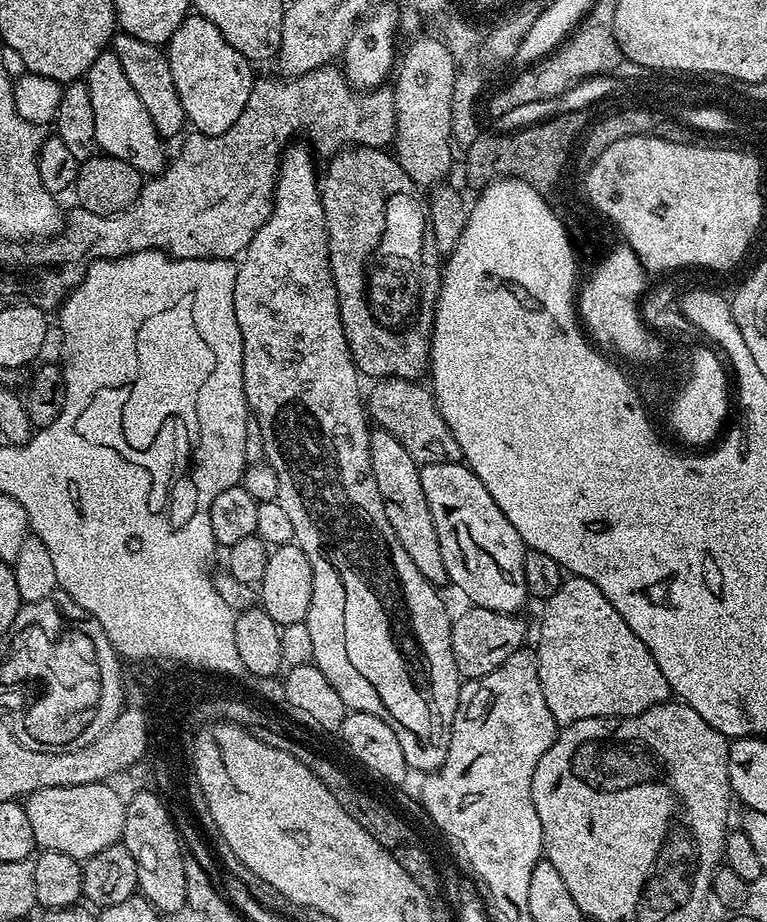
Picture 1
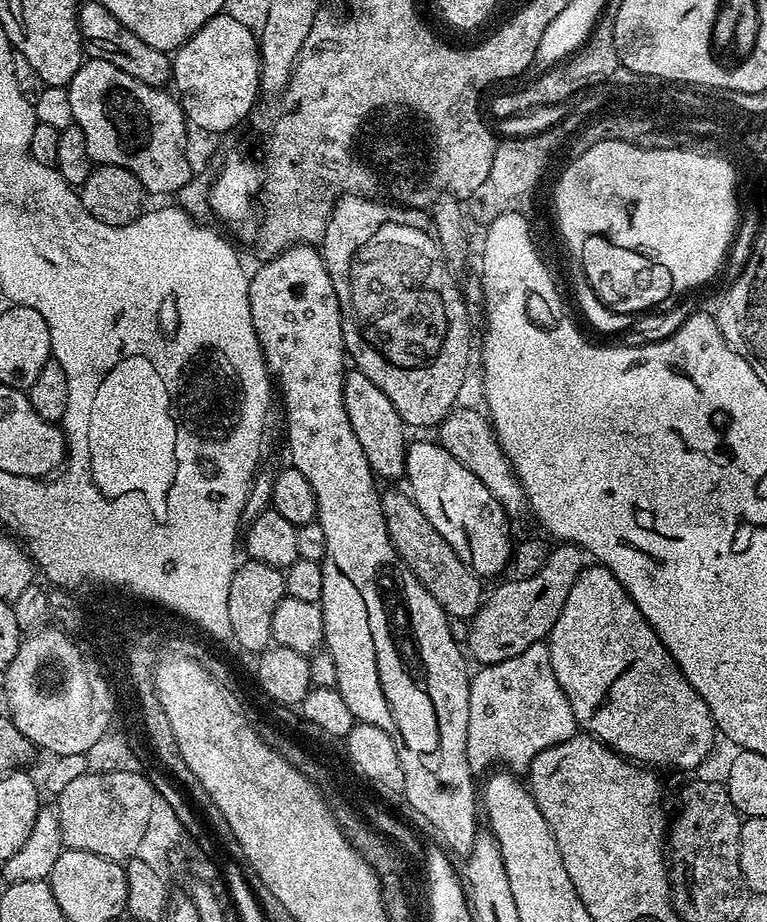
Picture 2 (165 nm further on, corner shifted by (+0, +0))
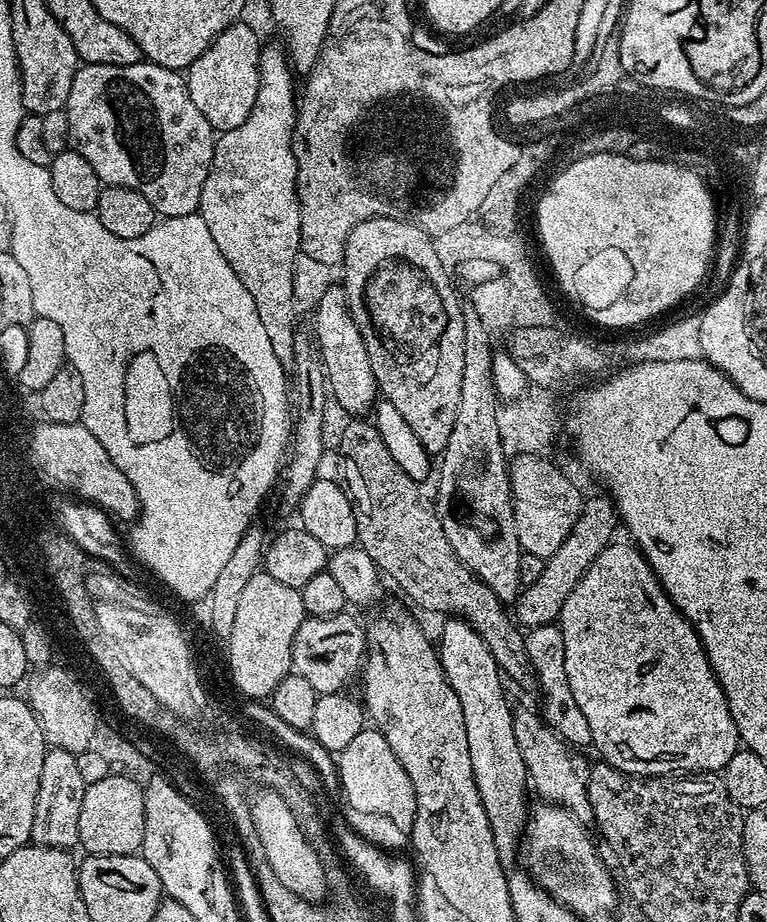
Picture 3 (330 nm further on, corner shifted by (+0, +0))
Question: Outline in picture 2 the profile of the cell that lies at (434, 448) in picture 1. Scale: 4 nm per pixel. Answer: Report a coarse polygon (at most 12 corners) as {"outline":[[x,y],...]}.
{"outline":[[457,406],[439,444],[509,517],[526,512],[524,488],[483,411]]}

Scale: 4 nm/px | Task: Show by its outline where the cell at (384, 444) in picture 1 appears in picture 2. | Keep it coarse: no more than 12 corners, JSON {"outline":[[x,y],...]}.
{"outline":[[355,370],[342,398],[381,481],[404,476],[409,441],[390,398]]}

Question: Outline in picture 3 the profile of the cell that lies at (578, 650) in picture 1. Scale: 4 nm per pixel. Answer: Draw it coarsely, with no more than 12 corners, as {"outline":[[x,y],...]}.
{"outline":[[635,543],[558,621],[599,759],[720,774],[738,726]]}

